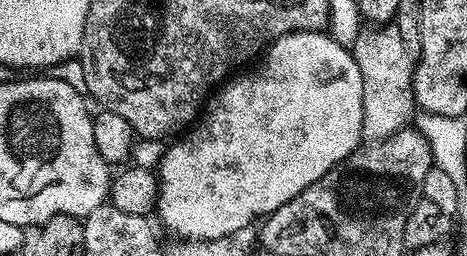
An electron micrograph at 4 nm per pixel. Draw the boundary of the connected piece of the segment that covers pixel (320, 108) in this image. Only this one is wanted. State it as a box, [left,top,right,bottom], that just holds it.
[157,31,363,240]

